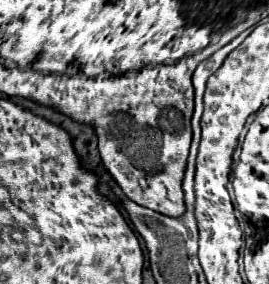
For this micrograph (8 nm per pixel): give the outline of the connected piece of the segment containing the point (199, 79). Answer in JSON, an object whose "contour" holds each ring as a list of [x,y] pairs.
{"contour":[[[208,58],[204,62],[200,62],[200,66],[196,68],[194,76],[192,76],[192,84],[194,84],[194,90],[196,90],[196,110],[194,110],[194,116],[192,116],[192,126],[194,126],[194,132],[198,134],[200,138],[200,116],[202,116],[202,94],[204,94],[204,88],[206,88],[206,80],[208,76],[212,74],[212,70],[208,68]]]}

